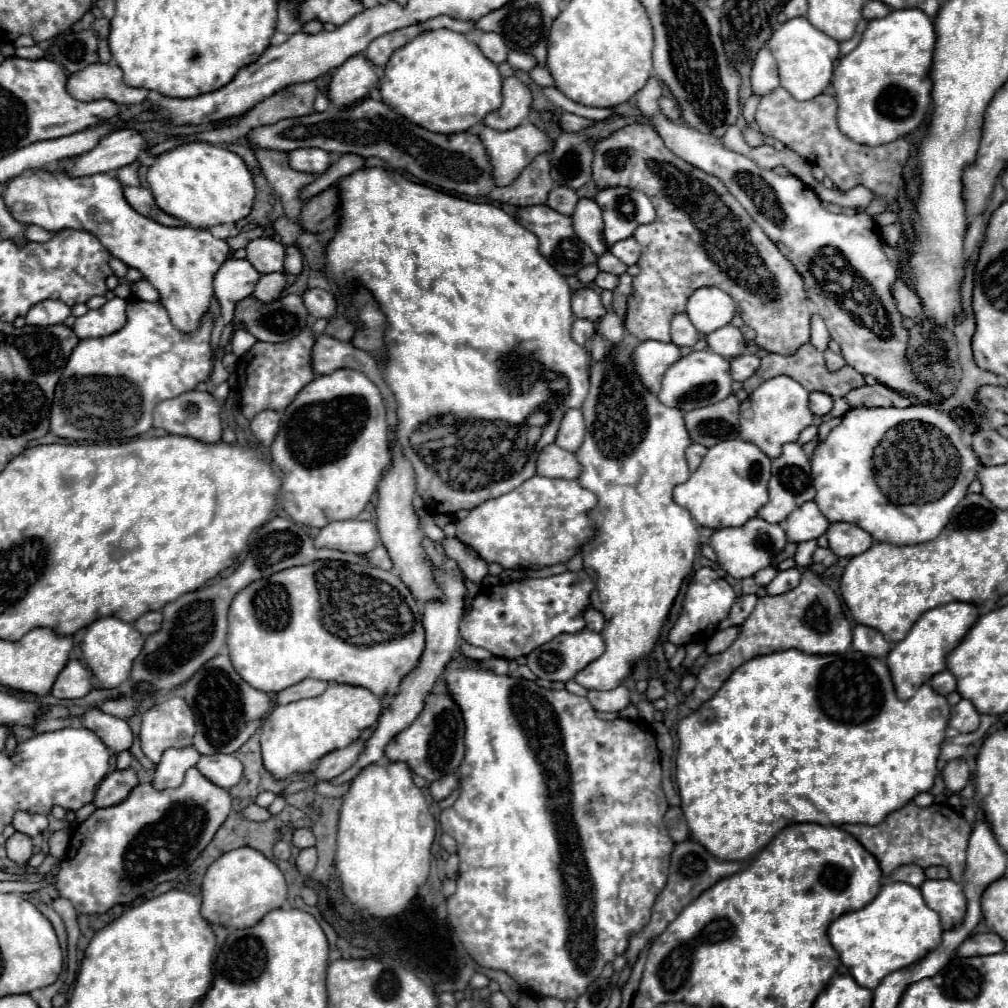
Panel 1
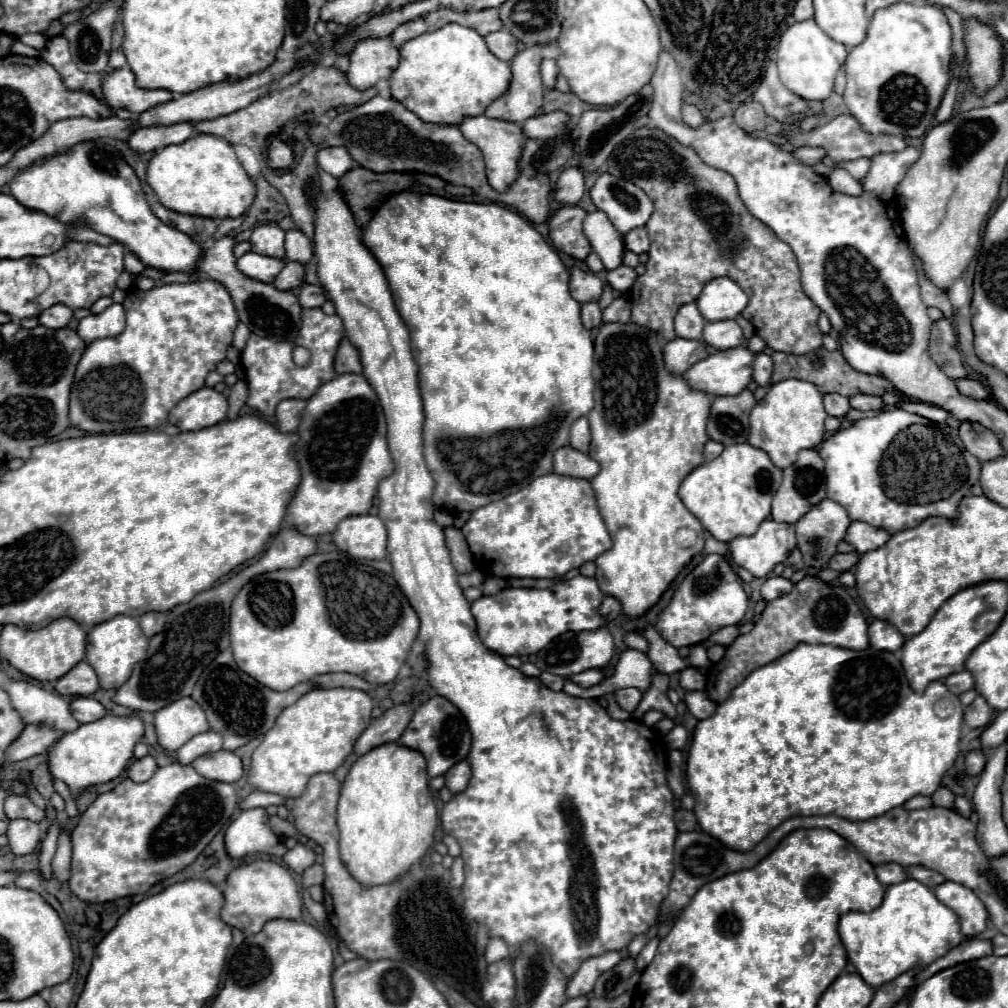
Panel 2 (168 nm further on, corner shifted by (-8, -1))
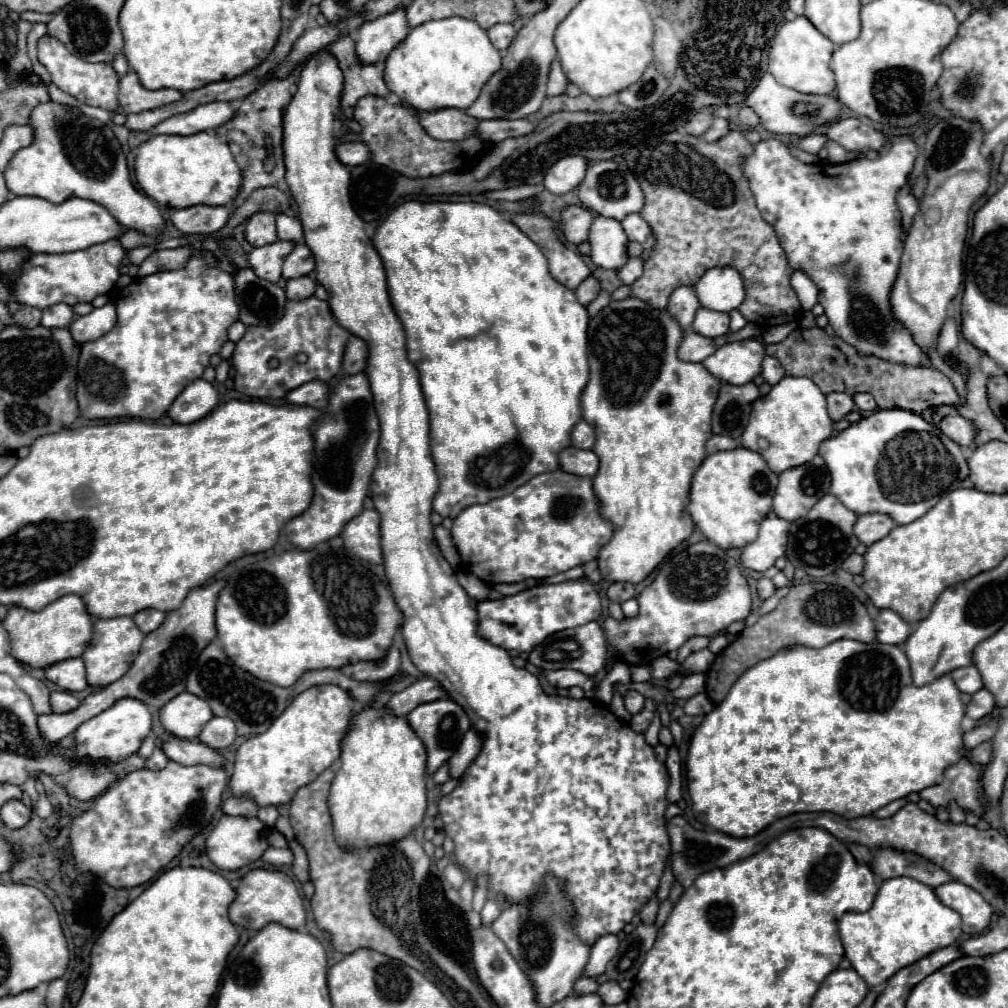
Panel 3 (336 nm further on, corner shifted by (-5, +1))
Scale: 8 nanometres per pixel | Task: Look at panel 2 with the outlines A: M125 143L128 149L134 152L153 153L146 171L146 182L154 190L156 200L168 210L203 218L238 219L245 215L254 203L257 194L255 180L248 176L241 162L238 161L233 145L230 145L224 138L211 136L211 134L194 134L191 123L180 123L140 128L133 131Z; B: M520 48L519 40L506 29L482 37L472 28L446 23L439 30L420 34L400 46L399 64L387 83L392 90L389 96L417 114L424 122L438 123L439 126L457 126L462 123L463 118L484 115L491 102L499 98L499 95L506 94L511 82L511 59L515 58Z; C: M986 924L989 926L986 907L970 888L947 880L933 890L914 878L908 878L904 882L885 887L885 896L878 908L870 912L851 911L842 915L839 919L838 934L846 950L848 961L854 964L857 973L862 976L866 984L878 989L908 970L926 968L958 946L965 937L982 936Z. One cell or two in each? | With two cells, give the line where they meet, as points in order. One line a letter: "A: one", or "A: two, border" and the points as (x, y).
A: two, border (193, 134), (180, 143), (171, 143), (153, 153)
B: two, border (484, 37), (485, 45), (497, 57), (509, 64)
C: two, border (934, 890), (933, 894), (957, 917), (959, 929), (964, 937)

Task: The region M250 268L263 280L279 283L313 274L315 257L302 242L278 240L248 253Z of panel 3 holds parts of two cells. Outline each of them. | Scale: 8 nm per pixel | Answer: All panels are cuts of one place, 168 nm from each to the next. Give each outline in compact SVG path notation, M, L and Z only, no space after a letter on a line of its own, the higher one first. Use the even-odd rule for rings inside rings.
M278 240L267 246L254 247L248 253L250 268L263 280L279 283L282 280L282 267L285 258L291 254L296 242Z
M304 241L296 243L295 248L285 261L282 267L283 282L313 274L315 269L315 257Z

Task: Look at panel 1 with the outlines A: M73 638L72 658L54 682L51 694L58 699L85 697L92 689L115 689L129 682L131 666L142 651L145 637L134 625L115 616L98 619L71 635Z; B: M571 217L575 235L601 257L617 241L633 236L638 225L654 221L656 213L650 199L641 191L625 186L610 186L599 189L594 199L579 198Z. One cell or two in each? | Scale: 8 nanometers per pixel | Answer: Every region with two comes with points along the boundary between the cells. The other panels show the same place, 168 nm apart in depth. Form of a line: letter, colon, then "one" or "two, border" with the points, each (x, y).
A: two, border (72, 657), (75, 657), (84, 666), (93, 688)
B: two, border (593, 199), (601, 210), (603, 239), (609, 247)

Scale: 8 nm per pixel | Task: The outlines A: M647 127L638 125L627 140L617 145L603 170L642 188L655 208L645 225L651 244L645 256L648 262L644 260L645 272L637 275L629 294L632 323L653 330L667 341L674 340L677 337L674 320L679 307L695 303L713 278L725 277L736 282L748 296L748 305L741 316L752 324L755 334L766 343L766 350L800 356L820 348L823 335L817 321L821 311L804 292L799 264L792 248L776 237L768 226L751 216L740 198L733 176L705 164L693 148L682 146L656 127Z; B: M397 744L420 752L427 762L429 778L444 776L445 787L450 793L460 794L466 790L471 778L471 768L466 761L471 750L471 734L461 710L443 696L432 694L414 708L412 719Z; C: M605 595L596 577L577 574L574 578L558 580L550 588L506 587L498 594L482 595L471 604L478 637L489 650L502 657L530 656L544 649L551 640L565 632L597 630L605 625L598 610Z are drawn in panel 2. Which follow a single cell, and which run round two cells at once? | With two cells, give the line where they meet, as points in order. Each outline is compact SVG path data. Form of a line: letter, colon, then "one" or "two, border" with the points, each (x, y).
A: one
B: two, border (465, 760), (458, 761), (442, 775)
C: one

